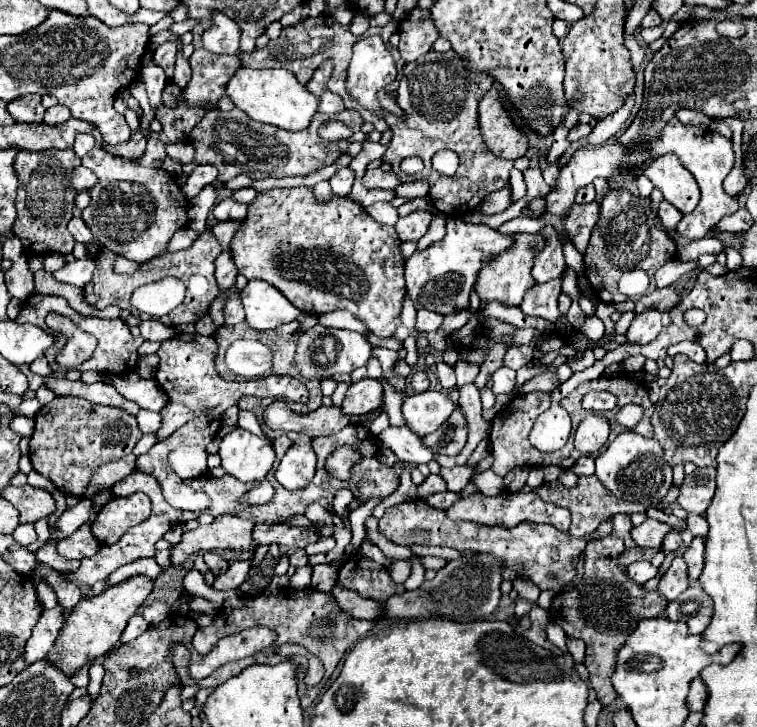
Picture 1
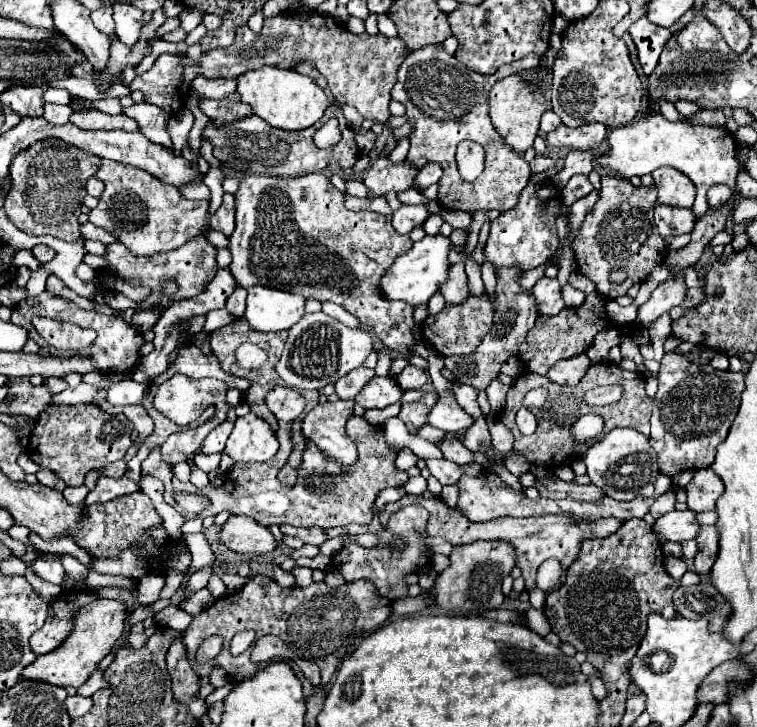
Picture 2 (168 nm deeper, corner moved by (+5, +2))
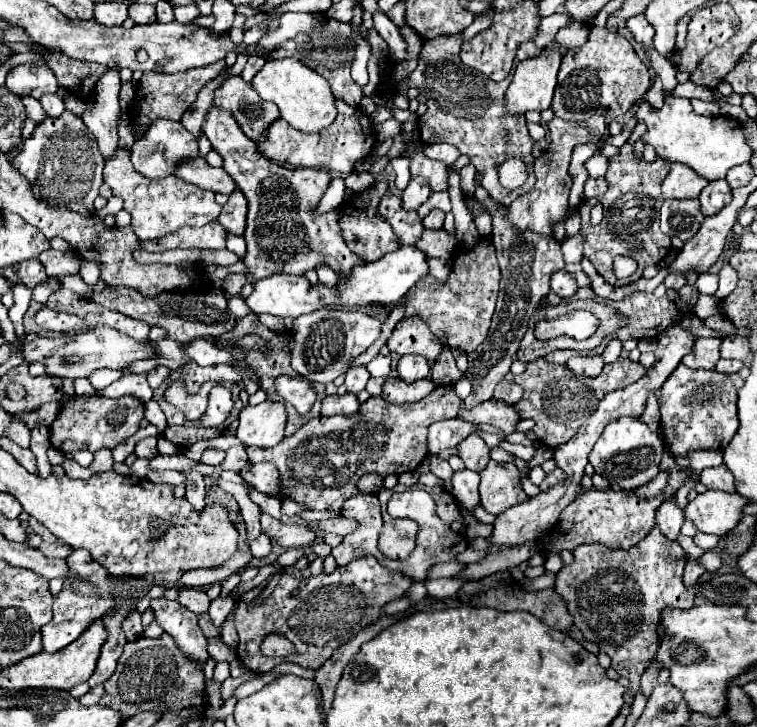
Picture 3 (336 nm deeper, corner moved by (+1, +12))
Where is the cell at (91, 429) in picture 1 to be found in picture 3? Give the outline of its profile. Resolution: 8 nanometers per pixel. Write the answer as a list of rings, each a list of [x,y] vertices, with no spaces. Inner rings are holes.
[[[91,395],[91,397],[73,397],[69,399],[53,425],[49,427],[49,441],[51,447],[69,455],[81,449],[87,449],[91,453],[99,449],[115,449],[121,441],[129,439],[139,429],[139,421],[143,419],[143,403],[135,397],[119,397],[109,399],[103,395]]]

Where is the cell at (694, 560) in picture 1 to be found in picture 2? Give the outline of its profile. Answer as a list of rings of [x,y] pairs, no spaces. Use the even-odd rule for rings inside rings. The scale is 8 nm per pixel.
[[[703,525],[699,529],[697,535],[697,545],[699,545],[699,553],[693,561],[693,567],[699,575],[707,575],[711,571],[711,565],[715,563],[717,557],[717,547],[719,547],[719,533],[715,529],[715,525]]]

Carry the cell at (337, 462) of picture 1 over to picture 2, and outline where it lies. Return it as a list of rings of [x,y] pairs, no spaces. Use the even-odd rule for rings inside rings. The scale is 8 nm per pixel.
[[[337,401],[337,403],[319,403],[313,407],[301,425],[303,435],[317,443],[325,455],[335,457],[342,467],[343,473],[347,467],[357,461],[355,443],[345,435],[345,423],[353,415],[353,401]]]

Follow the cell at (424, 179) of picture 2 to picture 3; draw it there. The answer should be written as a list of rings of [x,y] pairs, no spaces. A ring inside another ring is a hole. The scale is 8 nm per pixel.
[[[425,145],[423,147],[425,155],[429,155],[431,159],[437,159],[437,161],[443,161],[447,165],[453,165],[455,159],[461,155],[457,147],[451,147],[451,145]]]

